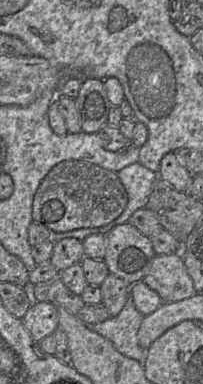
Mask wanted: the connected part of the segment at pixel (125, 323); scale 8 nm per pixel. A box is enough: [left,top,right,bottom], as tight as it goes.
[87,296,146,364]

